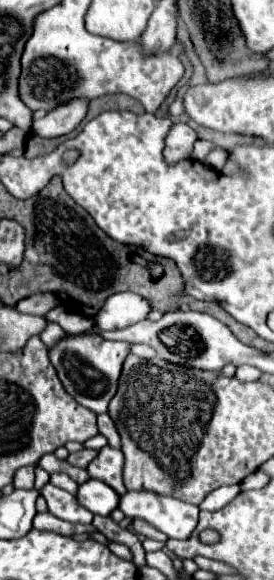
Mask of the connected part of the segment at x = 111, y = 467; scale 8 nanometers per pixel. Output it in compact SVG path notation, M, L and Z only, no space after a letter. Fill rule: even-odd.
M104 446L98 452L98 458L94 458L88 466L90 478L102 480L108 486L112 486L118 494L126 492L126 486L122 482L122 466L124 466L124 458L122 452L112 448L112 446Z

